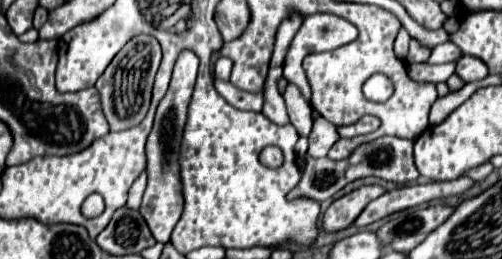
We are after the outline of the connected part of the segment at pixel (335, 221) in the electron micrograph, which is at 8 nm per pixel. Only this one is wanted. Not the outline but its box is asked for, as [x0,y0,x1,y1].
[323,184,387,232]

